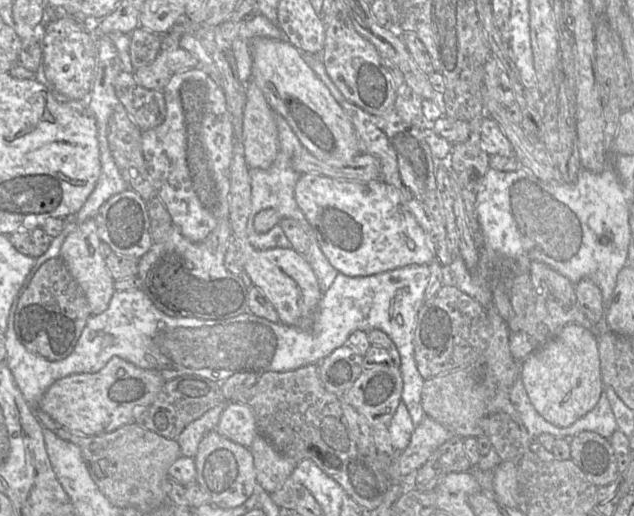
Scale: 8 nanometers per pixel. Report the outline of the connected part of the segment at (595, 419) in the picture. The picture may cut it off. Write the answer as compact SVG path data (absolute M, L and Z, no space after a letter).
M603 391L598 403L591 411L571 426L566 427L566 432L571 434L571 437L581 432L589 431L595 432L607 440L618 430L617 422L605 391Z

